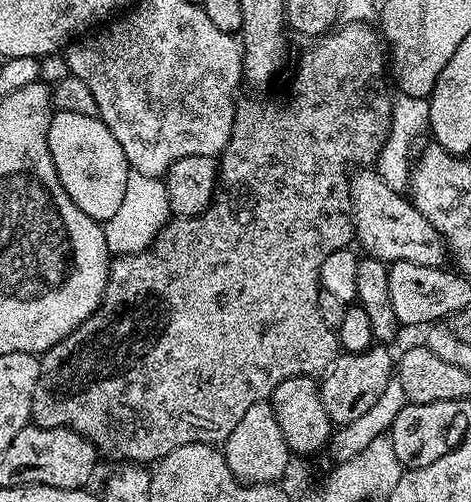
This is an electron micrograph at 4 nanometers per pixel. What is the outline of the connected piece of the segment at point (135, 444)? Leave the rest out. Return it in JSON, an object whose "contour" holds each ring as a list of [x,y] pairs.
{"contour":[[[349,22],[339,25],[315,42],[318,43],[311,50],[299,56],[286,98],[250,98],[247,102],[239,101],[235,105],[230,139],[218,163],[218,189],[214,192],[214,201],[209,208],[203,214],[191,218],[175,217],[167,222],[148,249],[135,254],[117,255],[110,263],[106,297],[102,299],[97,312],[84,320],[84,324],[80,324],[80,328],[76,328],[67,338],[41,355],[36,392],[32,392],[30,409],[33,425],[68,428],[90,441],[103,459],[122,458],[118,460],[154,464],[158,459],[168,456],[168,452],[193,442],[225,443],[226,438],[232,436],[232,428],[240,424],[244,412],[248,412],[252,404],[267,401],[276,384],[292,376],[322,376],[334,365],[340,353],[338,335],[335,327],[324,324],[318,303],[322,265],[328,256],[332,256],[332,252],[347,249],[355,241],[354,209],[350,199],[350,161],[370,164],[377,159],[390,134],[394,98],[390,94],[391,83],[388,81],[388,50],[381,33],[371,23]]]}

